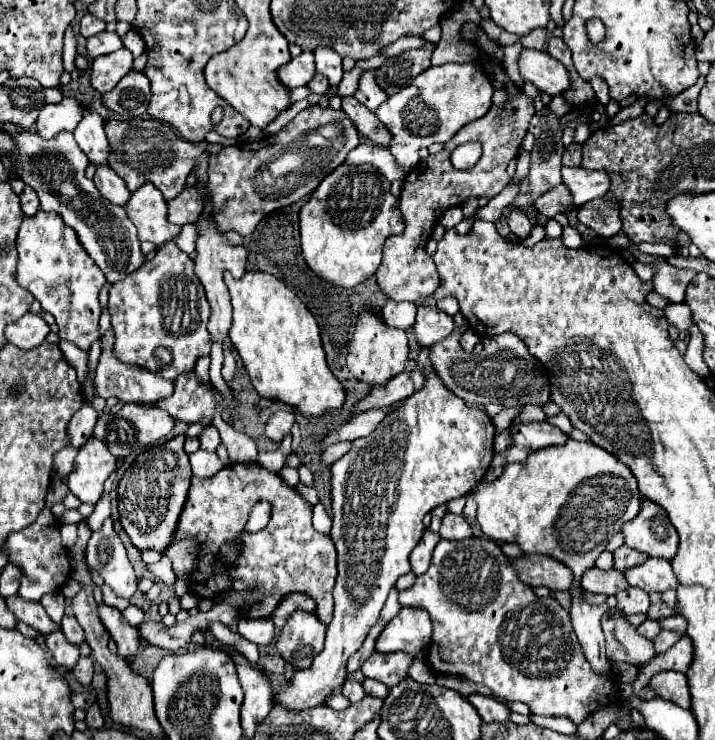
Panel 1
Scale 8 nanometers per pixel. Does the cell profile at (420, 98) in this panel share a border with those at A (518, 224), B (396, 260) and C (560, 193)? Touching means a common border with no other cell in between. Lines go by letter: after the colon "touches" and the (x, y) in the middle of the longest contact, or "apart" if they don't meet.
A: apart
B: touches (485, 113)
C: apart

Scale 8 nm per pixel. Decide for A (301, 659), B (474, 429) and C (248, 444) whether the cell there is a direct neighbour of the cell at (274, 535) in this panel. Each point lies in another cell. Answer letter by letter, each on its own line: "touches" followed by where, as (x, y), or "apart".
A: touches (319, 620)
B: touches (335, 579)
C: touches (242, 463)

